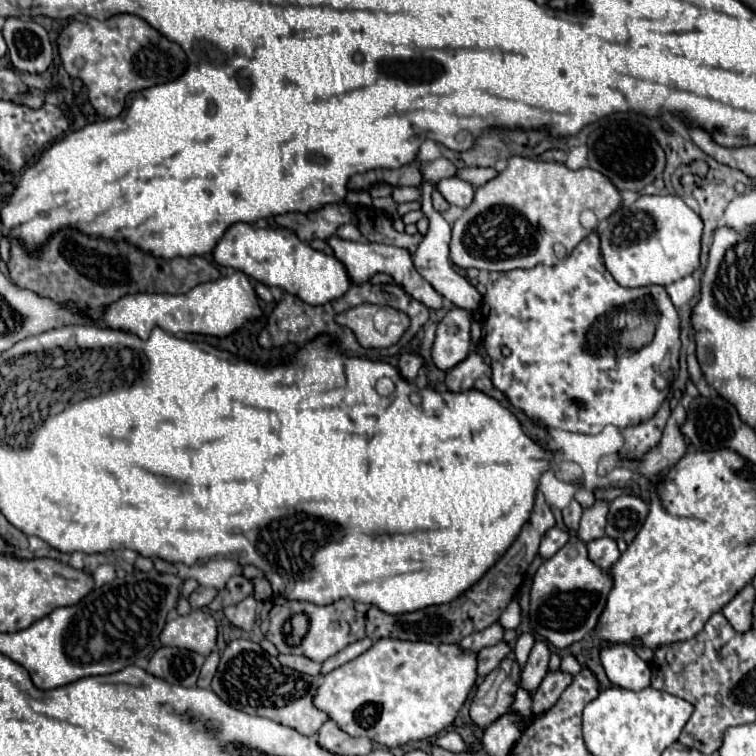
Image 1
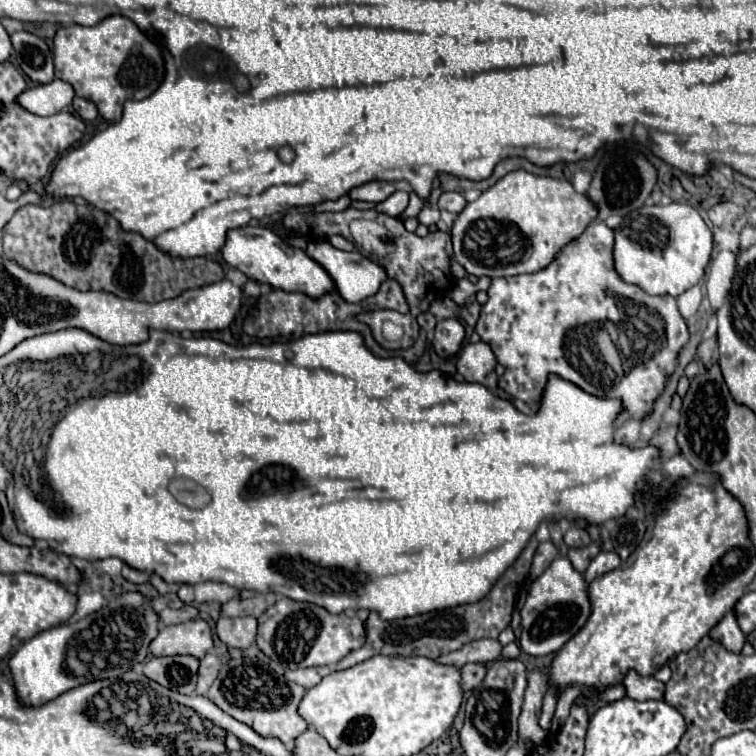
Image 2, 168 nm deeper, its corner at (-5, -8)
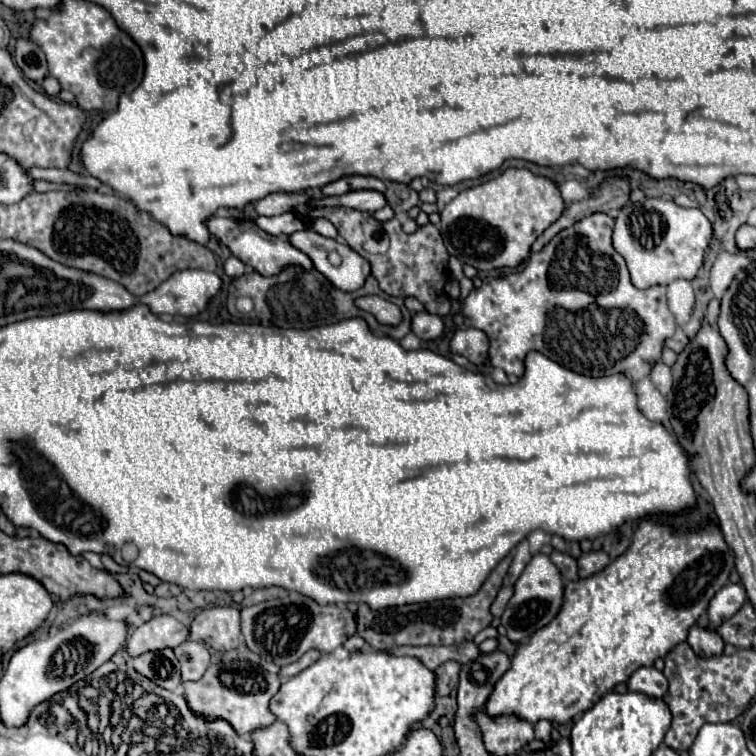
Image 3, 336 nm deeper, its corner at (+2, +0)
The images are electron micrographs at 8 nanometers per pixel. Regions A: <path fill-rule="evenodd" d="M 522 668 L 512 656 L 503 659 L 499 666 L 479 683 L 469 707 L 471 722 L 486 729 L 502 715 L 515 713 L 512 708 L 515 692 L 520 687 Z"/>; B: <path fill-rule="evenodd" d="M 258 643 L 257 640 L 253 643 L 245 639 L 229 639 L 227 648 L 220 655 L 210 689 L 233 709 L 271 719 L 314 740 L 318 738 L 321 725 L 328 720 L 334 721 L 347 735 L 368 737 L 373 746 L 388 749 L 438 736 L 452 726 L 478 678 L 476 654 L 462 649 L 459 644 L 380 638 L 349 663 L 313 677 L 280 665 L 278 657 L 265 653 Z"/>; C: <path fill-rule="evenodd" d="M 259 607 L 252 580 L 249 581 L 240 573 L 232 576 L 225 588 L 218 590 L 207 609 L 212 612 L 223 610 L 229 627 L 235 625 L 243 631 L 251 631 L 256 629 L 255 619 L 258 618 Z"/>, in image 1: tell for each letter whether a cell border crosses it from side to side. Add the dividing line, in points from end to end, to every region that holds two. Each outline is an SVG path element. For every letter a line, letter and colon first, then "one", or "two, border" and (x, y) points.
A: one
B: two, border (321, 676), (321, 680), (312, 697), (312, 704), (319, 710), (322, 710), (329, 719)
C: two, border (253, 596), (246, 596), (238, 602), (228, 605), (223, 610)

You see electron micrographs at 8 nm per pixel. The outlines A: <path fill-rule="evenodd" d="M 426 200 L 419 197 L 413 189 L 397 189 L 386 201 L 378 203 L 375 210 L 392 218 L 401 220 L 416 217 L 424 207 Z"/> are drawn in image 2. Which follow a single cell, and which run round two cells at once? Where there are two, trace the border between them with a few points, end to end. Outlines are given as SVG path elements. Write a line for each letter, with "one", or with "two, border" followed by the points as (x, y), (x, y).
A: two, border (408, 189), (408, 203), (399, 217)

